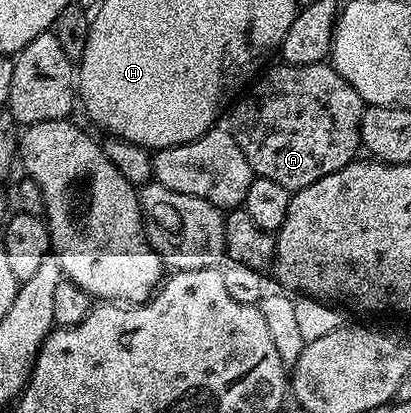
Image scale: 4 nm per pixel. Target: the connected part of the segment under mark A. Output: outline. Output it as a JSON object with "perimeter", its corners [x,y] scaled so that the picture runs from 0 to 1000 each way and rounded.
{"perimeter":[[[686,150],[681,160],[659,165],[645,184],[637,179],[574,242],[579,249],[567,259],[567,281],[552,295],[552,308],[567,320],[582,361],[591,361],[591,380],[601,380],[618,426],[672,438],[710,467],[747,448],[766,448],[776,429],[796,429],[871,383],[869,366],[881,363],[878,276],[893,252],[798,150],[757,157]]]}

